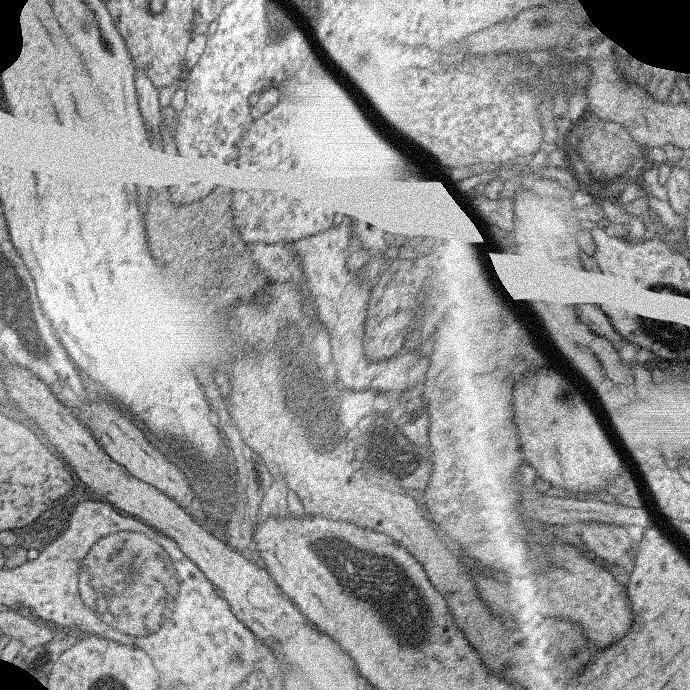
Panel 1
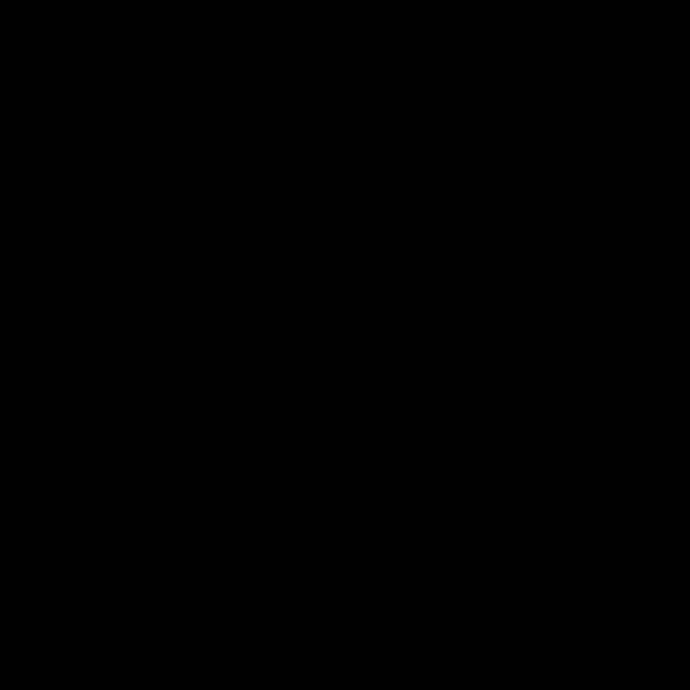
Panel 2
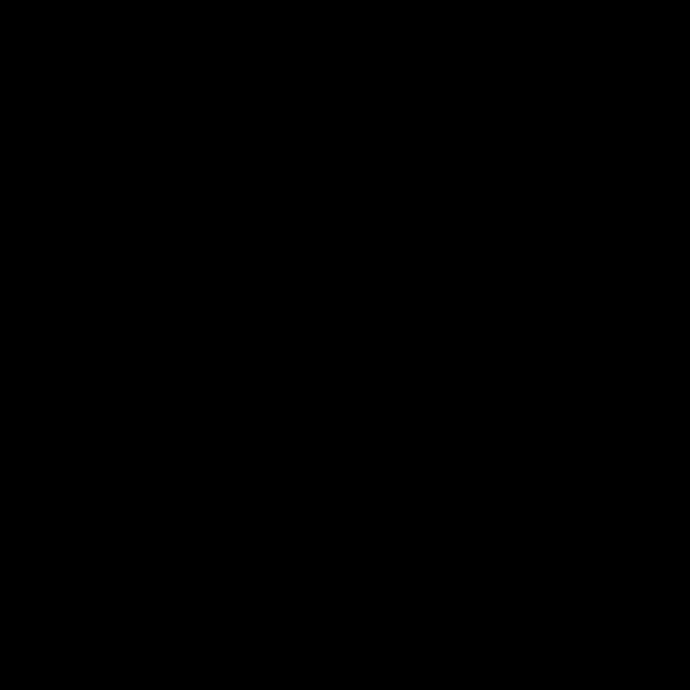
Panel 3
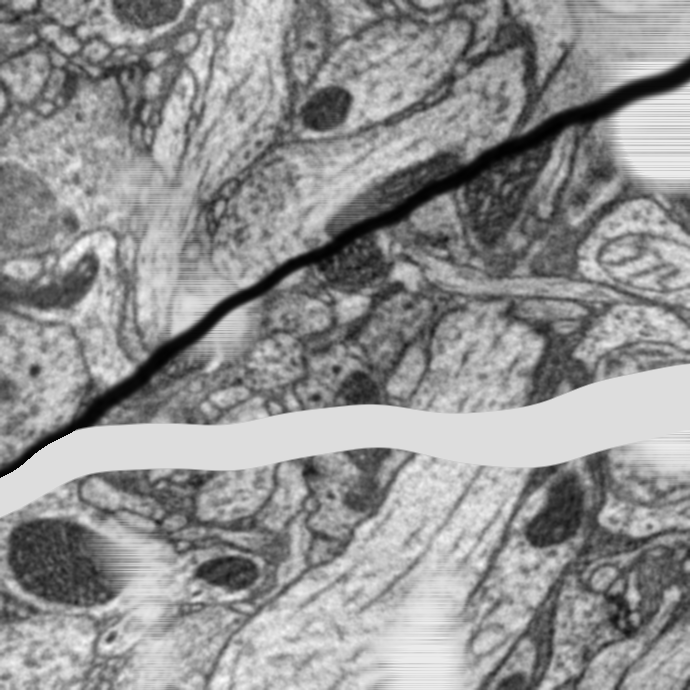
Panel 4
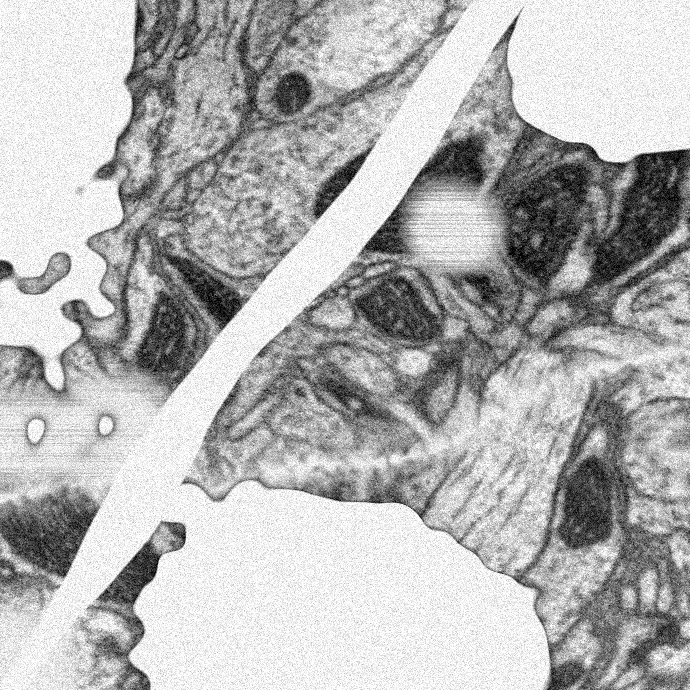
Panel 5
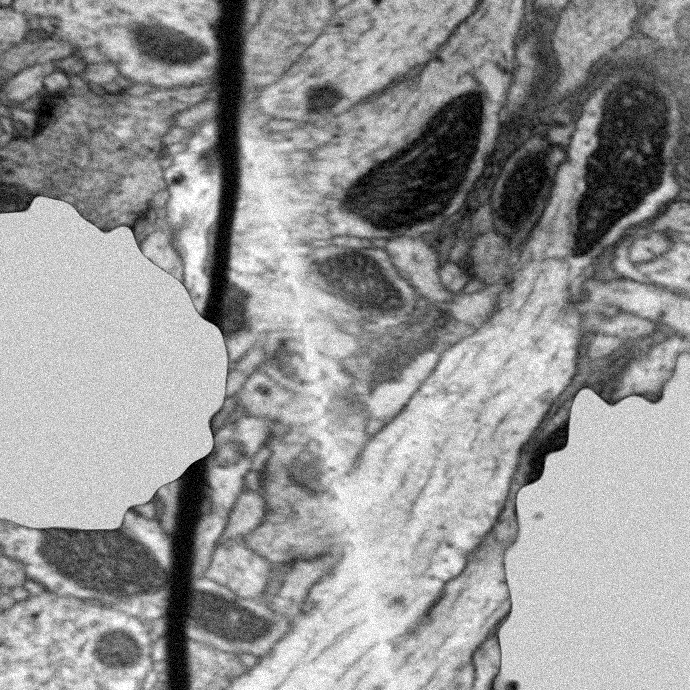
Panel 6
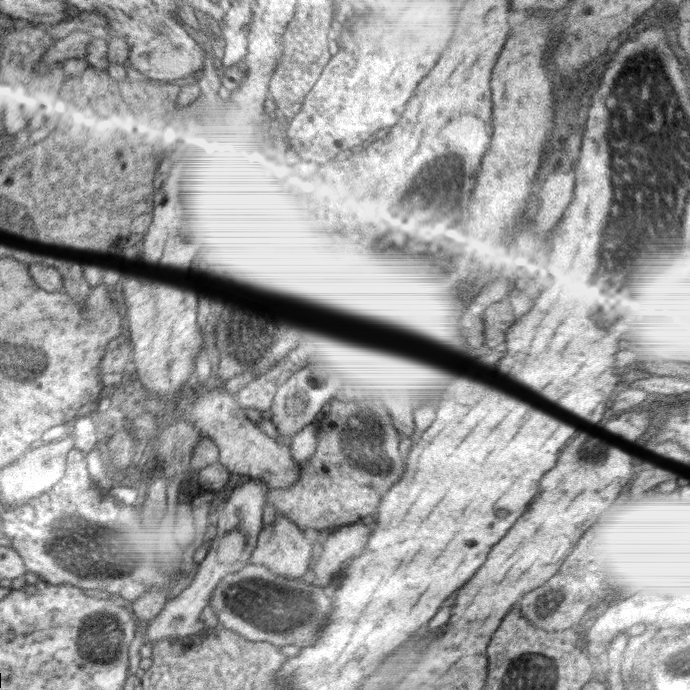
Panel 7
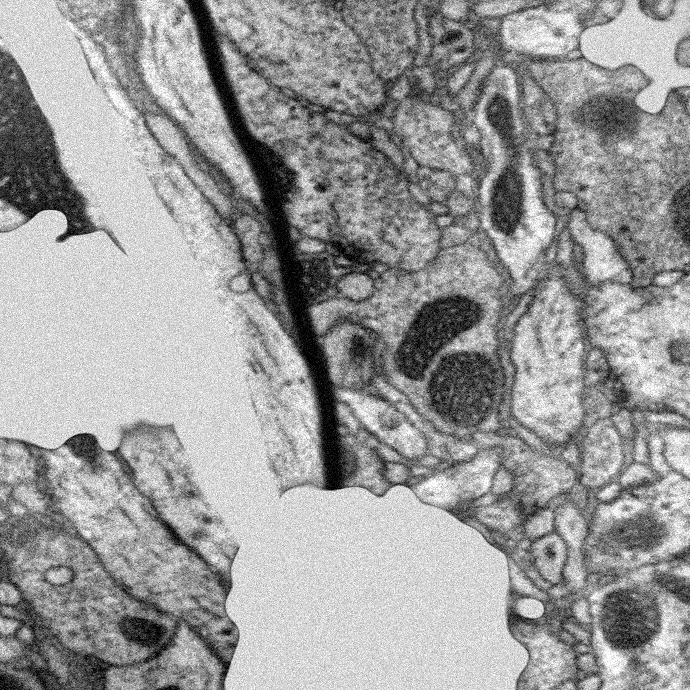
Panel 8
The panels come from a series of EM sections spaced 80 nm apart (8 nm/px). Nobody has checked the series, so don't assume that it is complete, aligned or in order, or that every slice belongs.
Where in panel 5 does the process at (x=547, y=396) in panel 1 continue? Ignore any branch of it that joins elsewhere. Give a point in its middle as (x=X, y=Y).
(x=356, y=34)

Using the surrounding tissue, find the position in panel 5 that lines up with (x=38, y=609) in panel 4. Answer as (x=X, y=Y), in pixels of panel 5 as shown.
(x=33, y=587)

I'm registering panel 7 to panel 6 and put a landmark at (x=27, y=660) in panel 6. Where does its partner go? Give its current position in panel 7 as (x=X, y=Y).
(x=19, y=655)

